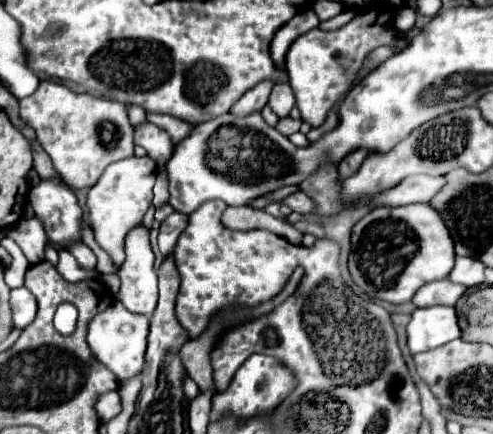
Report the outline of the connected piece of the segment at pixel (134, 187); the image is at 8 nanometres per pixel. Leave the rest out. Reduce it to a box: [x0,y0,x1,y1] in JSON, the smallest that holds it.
[88,156,154,266]

